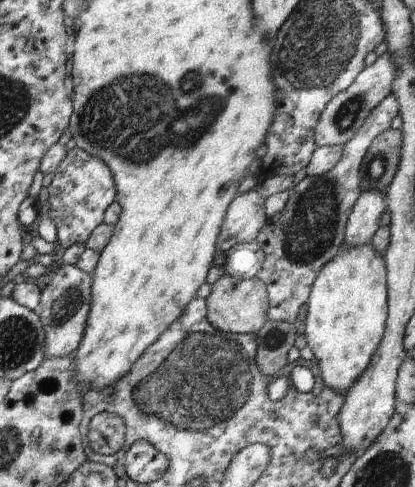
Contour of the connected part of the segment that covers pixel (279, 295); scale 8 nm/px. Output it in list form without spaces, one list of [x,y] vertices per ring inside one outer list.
[[[393,95],[385,97],[363,121],[359,131],[343,145],[343,153],[337,165],[319,177],[305,177],[291,191],[289,199],[279,211],[279,215],[267,219],[261,231],[255,237],[255,243],[265,253],[263,269],[255,273],[259,281],[267,287],[267,317],[275,323],[293,323],[295,329],[301,331],[303,321],[297,321],[297,311],[309,299],[309,291],[313,287],[319,269],[327,265],[341,245],[345,243],[345,225],[347,217],[361,195],[359,187],[359,165],[363,165],[363,155],[367,153],[371,141],[389,129],[391,119],[399,115],[399,105]]]

